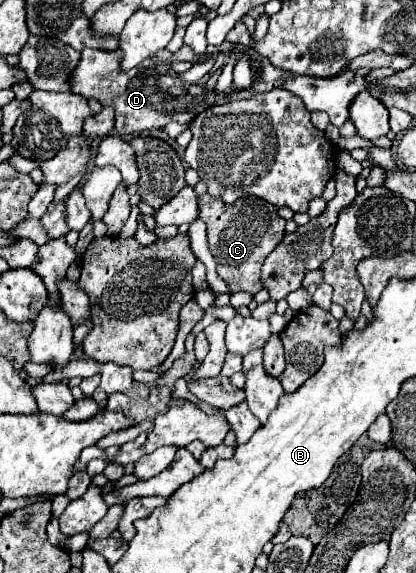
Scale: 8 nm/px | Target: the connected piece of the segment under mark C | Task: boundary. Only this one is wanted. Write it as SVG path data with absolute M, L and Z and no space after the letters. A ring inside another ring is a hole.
M210 194L198 196L200 220L208 224L208 246L216 258L218 276L230 286L230 292L246 290L256 294L262 290L260 284L260 266L264 258L274 250L274 246L284 236L286 220L276 214L276 208L260 198L240 198L234 204L224 204Z

